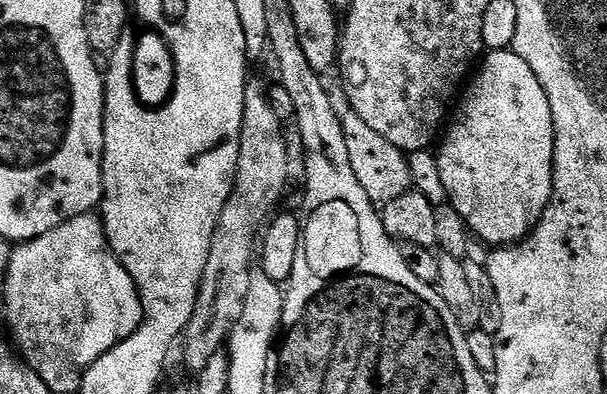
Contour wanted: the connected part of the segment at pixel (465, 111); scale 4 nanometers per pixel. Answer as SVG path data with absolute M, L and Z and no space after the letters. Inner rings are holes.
M511 48L489 52L479 62L478 72L467 82L451 121L443 130L440 151L435 154L448 201L467 225L469 234L473 238L481 237L488 247L511 247L523 241L547 211L553 191L554 115L550 99L546 99L546 91L538 83L538 75Z

